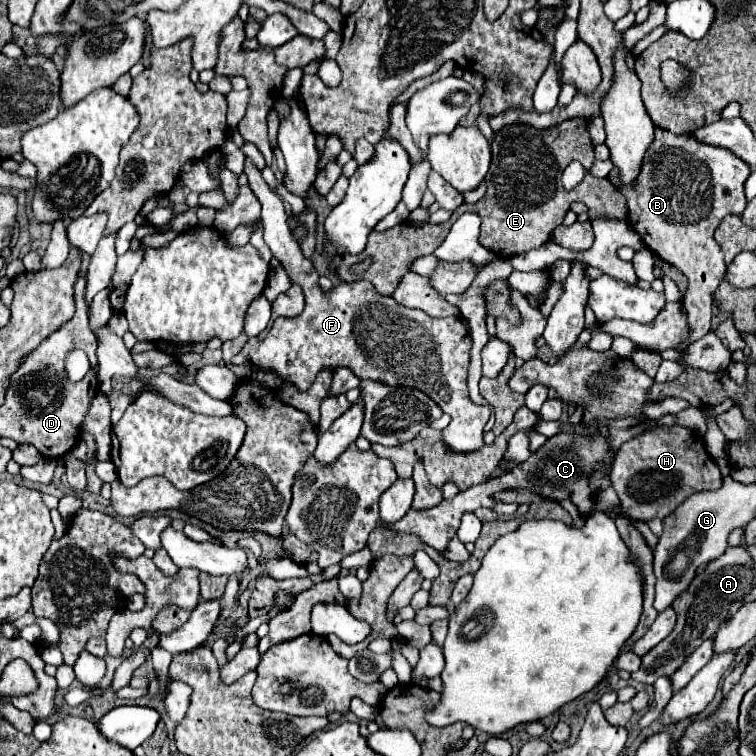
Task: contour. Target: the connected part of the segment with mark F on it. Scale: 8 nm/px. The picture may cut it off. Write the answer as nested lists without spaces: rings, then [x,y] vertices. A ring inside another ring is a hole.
[[[246,159],[244,173],[248,175],[250,189],[254,191],[254,195],[262,203],[264,241],[270,247],[272,255],[284,263],[284,269],[288,271],[292,281],[302,287],[304,297],[306,297],[306,307],[294,319],[276,319],[264,339],[250,337],[248,343],[244,345],[244,349],[232,361],[234,363],[250,361],[262,369],[274,369],[276,373],[280,373],[284,377],[284,381],[294,383],[302,391],[306,391],[314,383],[316,373],[320,369],[336,369],[336,367],[350,367],[360,379],[372,379],[372,381],[380,381],[380,383],[386,383],[392,387],[394,385],[416,387],[416,389],[424,391],[428,397],[432,397],[440,405],[440,409],[452,417],[452,423],[442,433],[444,443],[452,451],[476,451],[476,449],[480,449],[484,445],[482,437],[484,437],[484,425],[488,423],[488,417],[490,417],[490,409],[476,405],[468,397],[466,377],[468,377],[468,361],[470,361],[472,341],[470,341],[470,335],[468,335],[466,327],[462,325],[462,321],[458,317],[438,319],[438,317],[430,317],[428,313],[424,313],[420,309],[408,309],[408,307],[396,303],[392,297],[382,297],[372,287],[372,283],[368,283],[368,281],[338,283],[328,293],[324,293],[318,285],[318,277],[320,277],[318,271],[314,269],[310,259],[306,259],[302,255],[300,245],[296,245],[292,233],[290,233],[288,217],[284,213],[282,199],[268,187],[268,183],[262,179],[260,169],[256,169],[254,163],[250,163],[248,159]]]

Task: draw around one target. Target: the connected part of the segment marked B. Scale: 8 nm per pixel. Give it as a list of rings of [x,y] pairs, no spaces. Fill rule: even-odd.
[[[656,127],[656,135],[652,147],[648,147],[648,155],[644,155],[644,167],[636,177],[636,187],[620,187],[628,201],[628,225],[642,235],[644,245],[660,255],[664,261],[676,265],[688,277],[688,293],[684,295],[684,309],[688,311],[688,321],[692,329],[692,341],[702,339],[710,331],[712,319],[712,293],[718,289],[726,265],[720,245],[714,239],[714,229],[728,213],[742,213],[746,207],[744,197],[744,181],[750,175],[750,167],[732,155],[732,151],[698,143],[692,135],[672,135],[672,131],[664,131]]]

